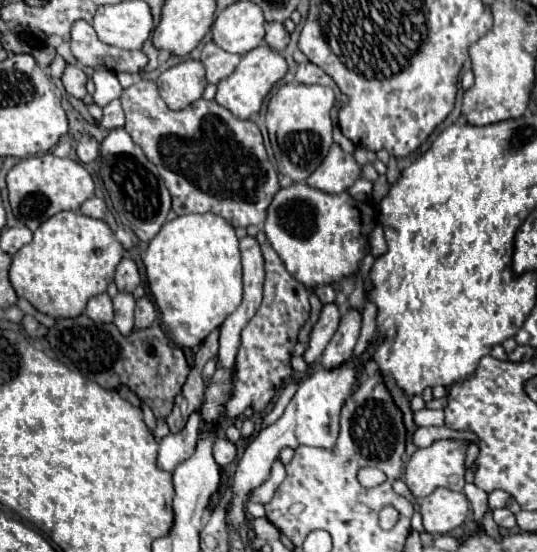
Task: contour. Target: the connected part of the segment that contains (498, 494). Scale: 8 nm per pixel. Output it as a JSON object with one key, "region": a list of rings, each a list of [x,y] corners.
{"region":[[[493,490],[489,494],[489,510],[497,510],[497,508],[509,508],[513,514],[517,514],[521,508],[519,504],[503,490]]]}

